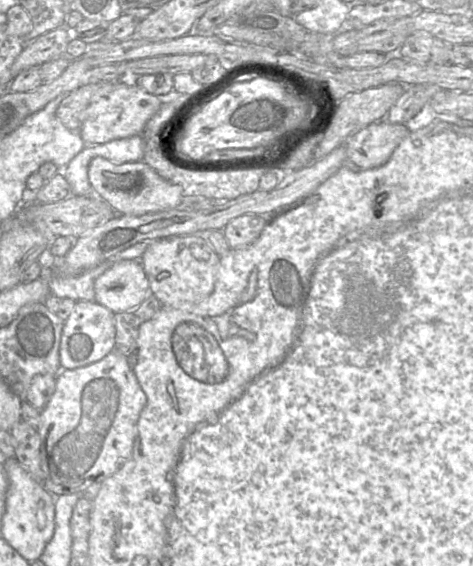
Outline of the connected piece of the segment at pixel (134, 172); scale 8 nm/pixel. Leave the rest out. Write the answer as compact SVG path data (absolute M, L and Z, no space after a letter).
M102 157L93 158L88 165L92 197L103 199L118 215L140 216L172 210L182 202L182 188L162 179L143 160L116 165Z

